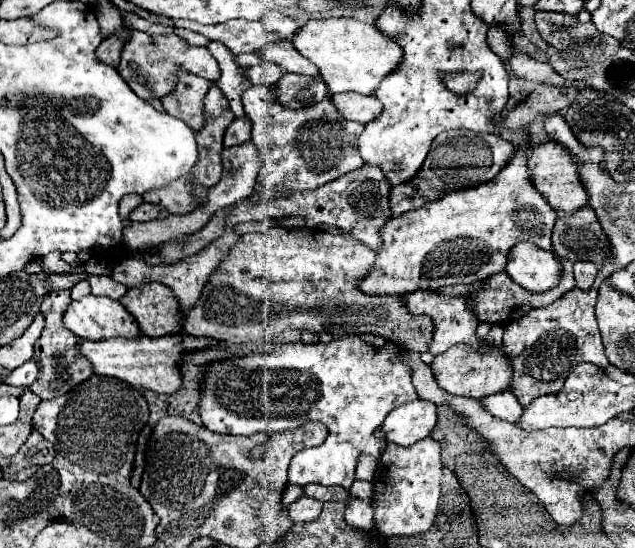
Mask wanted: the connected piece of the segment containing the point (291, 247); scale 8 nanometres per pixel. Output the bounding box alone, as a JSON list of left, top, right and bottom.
[185,227,431,353]

